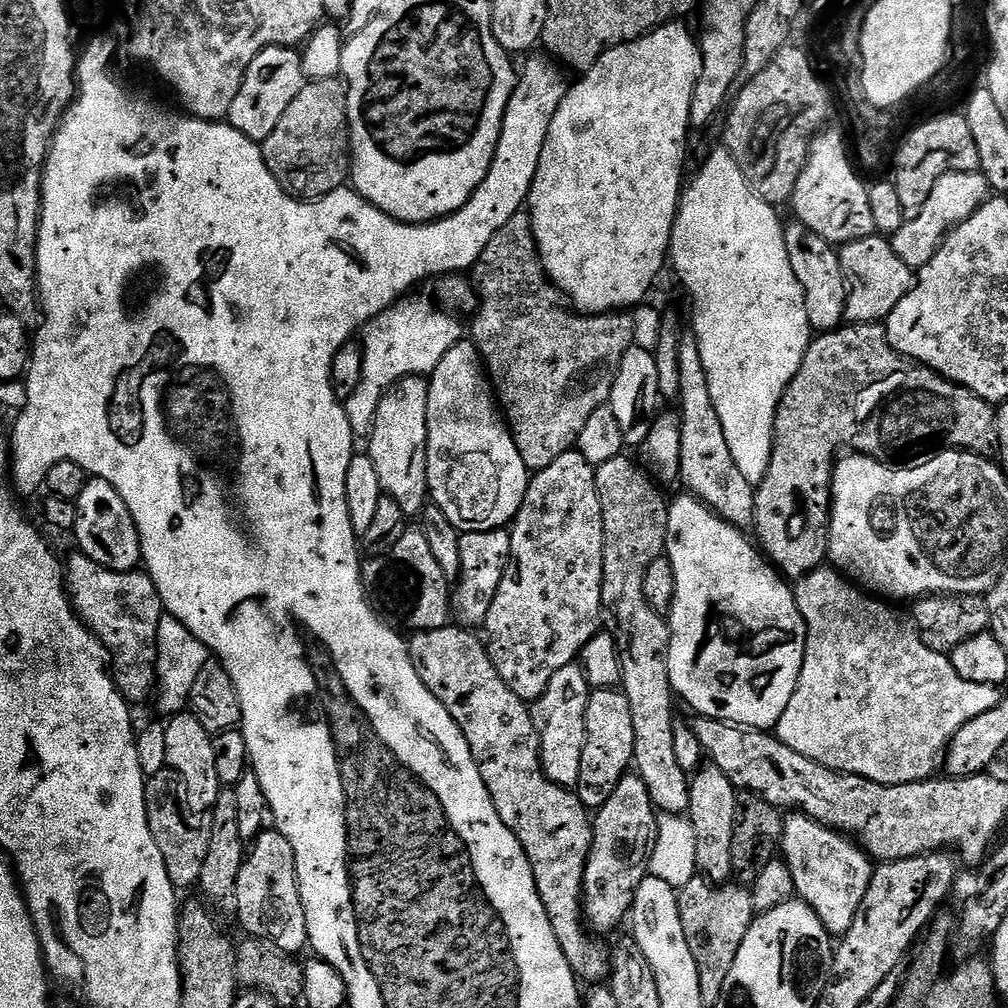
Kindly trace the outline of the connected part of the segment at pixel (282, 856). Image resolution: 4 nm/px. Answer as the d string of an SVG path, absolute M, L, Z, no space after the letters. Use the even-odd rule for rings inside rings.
M265 830L259 838L251 841L238 874L234 916L240 919L249 937L270 942L278 946L278 950L300 954L303 948L309 947L306 914L294 862L294 846L286 842L281 832Z

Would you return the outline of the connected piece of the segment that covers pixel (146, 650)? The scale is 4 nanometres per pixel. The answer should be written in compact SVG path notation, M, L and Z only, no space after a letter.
M76 550L73 551L73 556L66 560L66 584L70 589L72 603L83 623L91 628L97 638L104 643L104 648L108 651L110 657L110 671L116 681L116 689L124 696L129 705L136 706L140 704L148 695L153 695L154 689L157 687L158 681L156 679L156 639L158 638L158 622L160 617L165 615L164 604L158 598L158 590L154 586L152 579L148 577L148 573L143 570L135 572L115 572L114 570L106 570L106 566L98 566L98 562L94 562L90 558L86 558L83 552Z

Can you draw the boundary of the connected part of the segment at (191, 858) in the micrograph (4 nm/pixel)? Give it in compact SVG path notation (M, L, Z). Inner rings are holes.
M163 768L158 774L147 777L144 782L146 794L146 818L158 850L166 862L166 874L178 890L195 889L200 882L202 866L206 862L206 850L210 850L207 827L199 824L197 817L190 810L186 786L180 775L172 768Z

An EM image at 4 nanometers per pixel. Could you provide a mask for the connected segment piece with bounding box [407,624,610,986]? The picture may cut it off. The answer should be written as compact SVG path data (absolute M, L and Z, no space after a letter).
M449 624L436 631L417 632L407 641L407 646L418 678L426 682L426 690L446 706L450 718L454 718L462 730L478 766L478 774L482 774L482 782L486 782L486 790L494 802L494 810L498 810L502 822L506 822L514 838L518 838L530 862L538 898L542 898L546 918L550 918L554 938L558 938L566 962L570 962L577 981L588 983L588 986L603 985L610 976L610 948L603 944L603 939L590 934L582 915L584 867L591 852L593 817L573 789L558 786L544 773L544 767L540 765L540 739L534 730L531 707L502 682L502 674L494 670L494 662L490 662L483 639L469 629Z

